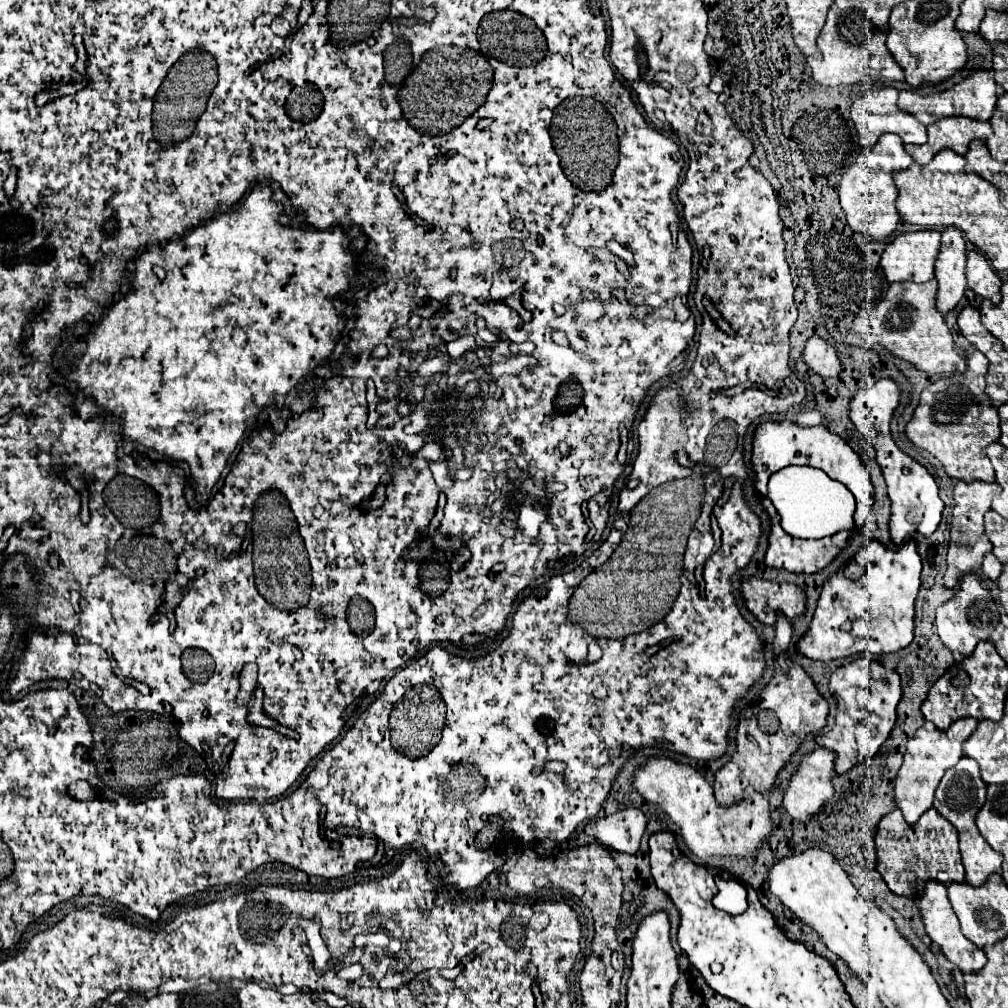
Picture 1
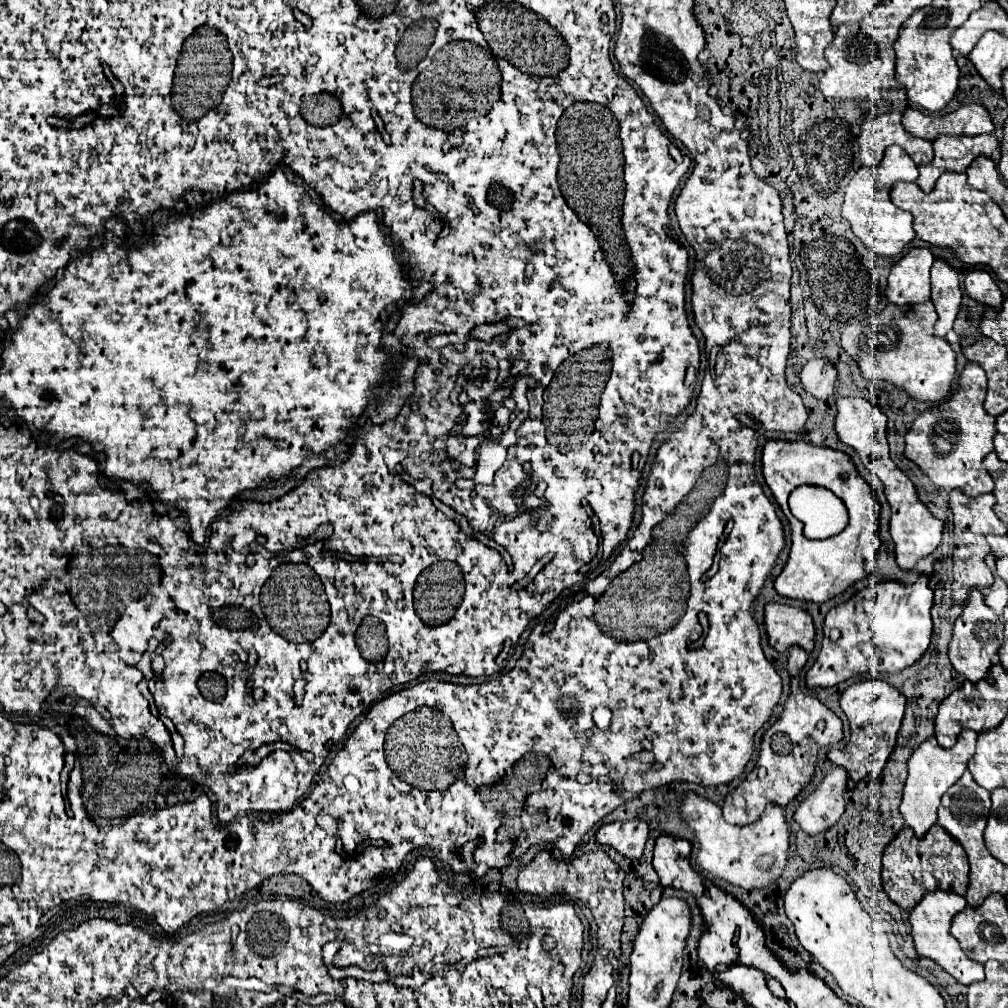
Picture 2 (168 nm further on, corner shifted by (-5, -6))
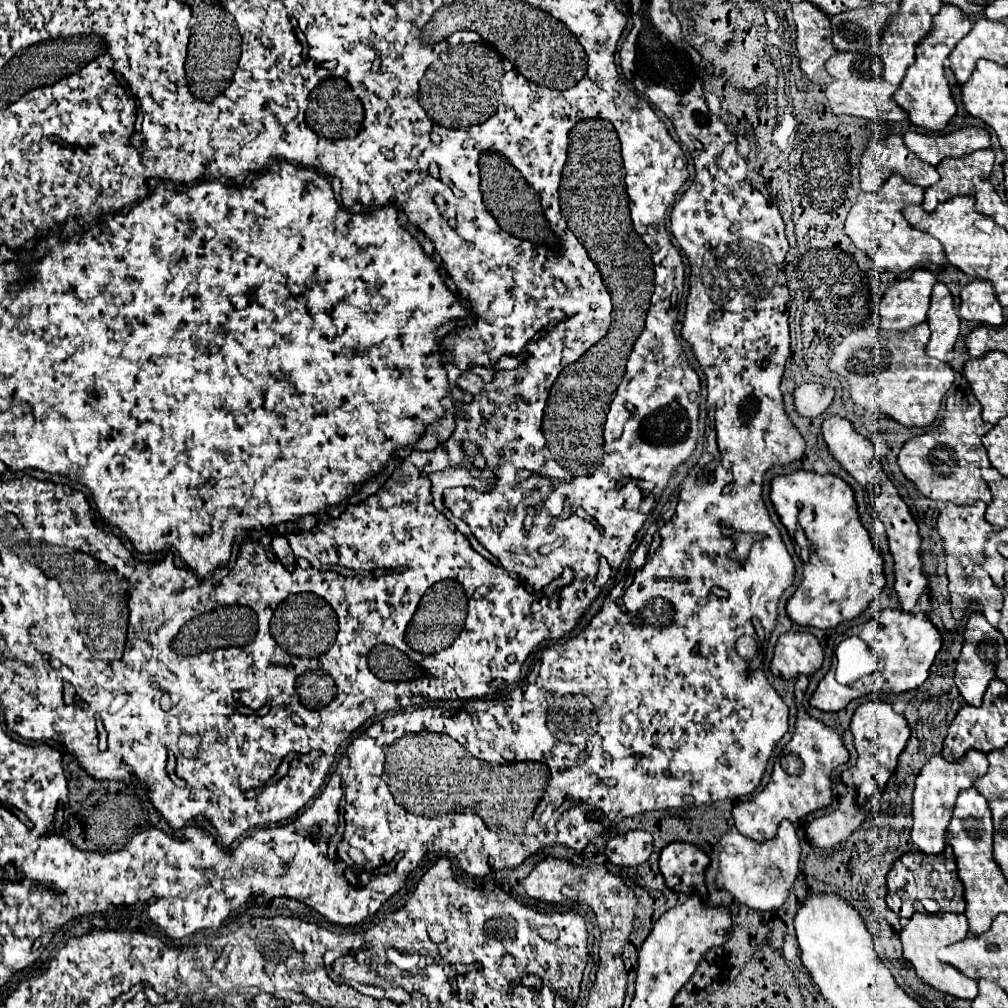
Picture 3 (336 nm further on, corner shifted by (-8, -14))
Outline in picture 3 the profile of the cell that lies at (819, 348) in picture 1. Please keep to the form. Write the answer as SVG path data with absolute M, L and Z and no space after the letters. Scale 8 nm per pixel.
M802 384L794 390L794 408L804 418L816 418L826 412L832 398L832 388L824 388L820 384Z

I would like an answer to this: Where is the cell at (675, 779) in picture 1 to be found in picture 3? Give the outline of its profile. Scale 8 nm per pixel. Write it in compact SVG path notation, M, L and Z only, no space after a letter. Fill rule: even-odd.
M784 820L778 828L776 838L766 840L764 844L756 844L754 840L740 836L740 832L736 828L726 832L722 842L724 842L724 850L720 852L720 868L718 868L716 882L720 886L724 886L728 892L732 892L740 904L744 904L752 910L758 910L758 912L778 910L786 902L788 890L798 876L800 840L796 836L794 824ZM772 866L776 866L780 870L778 878L768 876L768 868L772 868Z

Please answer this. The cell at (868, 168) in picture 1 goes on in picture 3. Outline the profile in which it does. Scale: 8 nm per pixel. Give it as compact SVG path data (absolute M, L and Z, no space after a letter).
M892 176L892 180L888 180L880 192L874 192L874 194L860 192L856 204L852 206L846 218L844 234L852 240L852 244L858 250L866 252L872 258L872 262L876 262L880 268L890 270L894 274L910 272L926 262L932 262L936 266L946 266L948 260L942 244L932 236L928 236L926 232L914 232L904 218L906 206L922 204L924 200L922 192L924 190L914 188L906 180L900 180L900 176Z

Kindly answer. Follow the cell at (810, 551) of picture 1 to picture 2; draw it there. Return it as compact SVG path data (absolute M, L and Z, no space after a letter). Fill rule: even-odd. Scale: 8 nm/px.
M769 440L763 448L763 476L769 484L775 500L783 508L791 524L791 550L785 568L775 580L775 590L787 598L825 602L839 592L847 590L853 582L875 574L875 556L881 546L879 540L879 504L873 498L871 486L857 472L851 458L829 446L815 446L805 440ZM797 484L819 484L841 496L849 508L849 528L833 540L805 540L801 522L797 522L787 506L787 496Z

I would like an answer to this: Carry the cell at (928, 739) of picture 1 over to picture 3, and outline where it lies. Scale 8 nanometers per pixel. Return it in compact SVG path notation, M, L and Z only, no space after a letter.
M968 752L960 760L960 764L946 762L940 754L930 758L930 762L918 774L916 788L914 788L914 806L912 806L914 826L912 826L910 836L912 836L912 842L918 850L922 850L928 856L936 856L936 854L944 852L944 848L946 848L946 830L948 830L958 794L966 788L972 788L974 780L984 776L986 770L988 770L988 760L980 752Z

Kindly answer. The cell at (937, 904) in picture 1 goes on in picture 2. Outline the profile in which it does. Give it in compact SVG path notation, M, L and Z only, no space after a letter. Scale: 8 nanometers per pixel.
M943 890L925 892L923 900L911 910L909 922L911 922L911 936L915 940L919 956L935 960L941 968L945 968L951 976L955 976L961 984L967 986L971 982L985 980L985 968L983 964L977 964L975 960L967 958L959 946L959 940L951 934L951 920L961 908L965 908L965 898L955 892L943 892Z

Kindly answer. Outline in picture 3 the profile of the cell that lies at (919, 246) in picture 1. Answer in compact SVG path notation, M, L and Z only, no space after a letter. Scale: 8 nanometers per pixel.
M916 270L910 278L898 280L880 300L878 318L884 330L908 330L926 320L930 292L936 276L930 270Z

